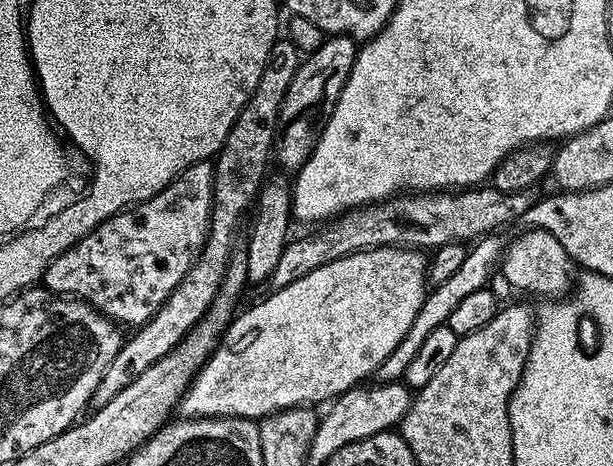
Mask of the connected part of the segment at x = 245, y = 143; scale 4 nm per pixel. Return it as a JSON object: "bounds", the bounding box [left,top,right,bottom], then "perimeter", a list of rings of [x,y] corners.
{"bounds":[92,38,302,405],"perimeter":[[[278,38],[271,46],[271,54],[263,66],[263,74],[259,74],[259,82],[255,86],[253,97],[243,106],[239,118],[235,118],[235,122],[225,139],[225,144],[215,157],[213,165],[213,209],[211,210],[209,233],[203,242],[203,250],[199,254],[199,258],[195,258],[195,262],[191,266],[189,273],[183,278],[183,282],[179,282],[179,286],[175,286],[175,290],[171,290],[167,302],[163,302],[163,306],[159,306],[157,313],[146,324],[140,325],[134,331],[137,333],[130,340],[128,337],[122,343],[121,349],[115,354],[115,358],[111,358],[107,370],[103,370],[103,378],[99,378],[99,386],[92,398],[94,405],[106,404],[108,400],[115,398],[115,394],[119,394],[119,390],[127,387],[133,377],[138,376],[143,370],[155,366],[155,362],[159,362],[159,358],[163,358],[170,352],[205,316],[215,298],[215,294],[219,292],[219,286],[223,282],[223,274],[229,265],[229,255],[232,254],[235,247],[233,239],[236,238],[237,231],[240,228],[242,231],[243,221],[246,219],[251,205],[256,201],[257,192],[266,179],[267,171],[265,172],[265,167],[268,166],[269,160],[271,164],[271,151],[275,146],[275,129],[279,106],[283,100],[283,94],[287,92],[287,86],[291,84],[291,78],[295,78],[295,70],[301,65],[302,59],[302,53],[297,53],[296,46],[291,41],[285,40],[285,38]]]}

